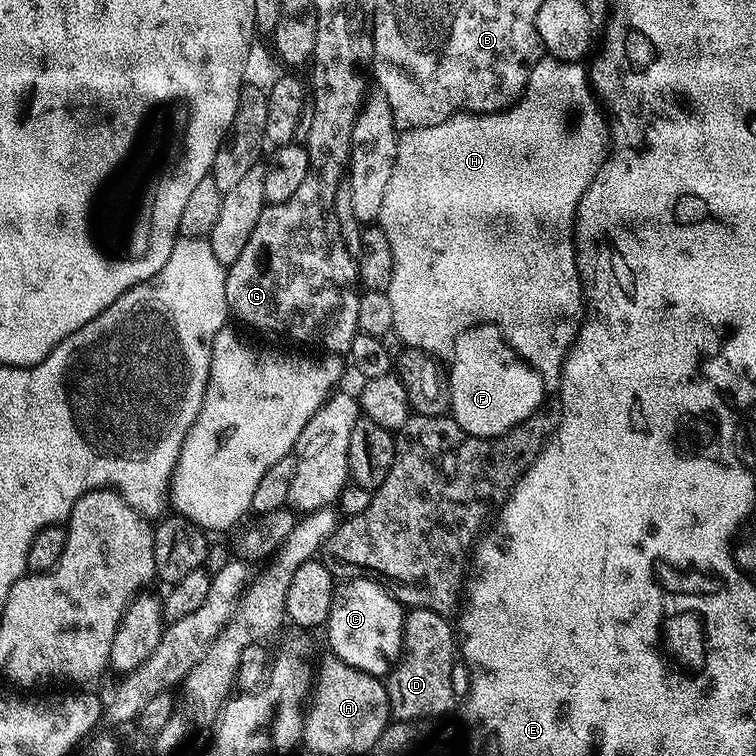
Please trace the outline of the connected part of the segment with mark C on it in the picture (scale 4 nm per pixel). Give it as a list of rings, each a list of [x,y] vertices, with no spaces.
[[[348,578],[343,583],[334,594],[326,625],[331,655],[371,676],[387,677],[404,649],[405,605],[373,580]]]

